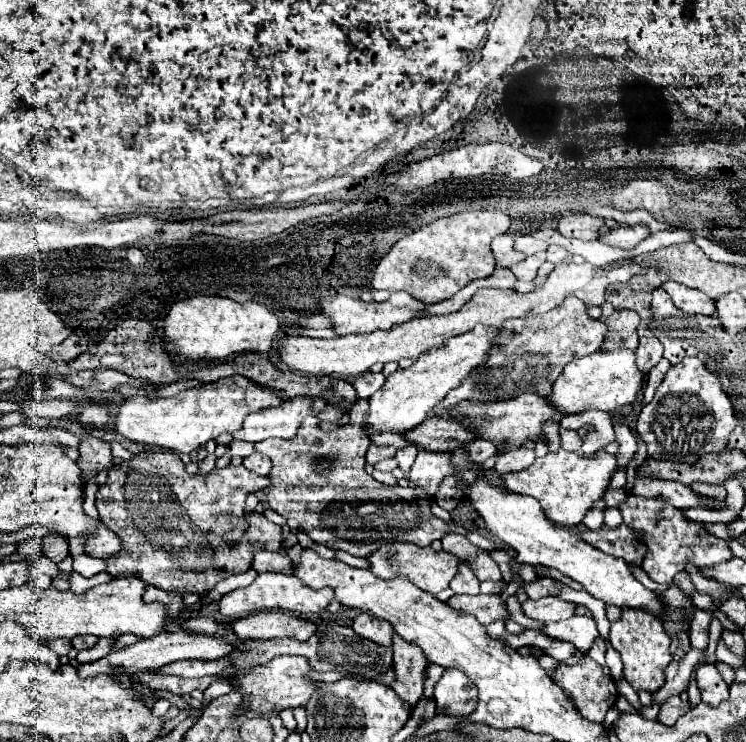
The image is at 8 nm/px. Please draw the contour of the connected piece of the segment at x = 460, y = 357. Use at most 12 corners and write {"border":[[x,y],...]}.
{"border":[[477,327],[397,369],[369,397],[365,433],[405,433],[481,361]]}

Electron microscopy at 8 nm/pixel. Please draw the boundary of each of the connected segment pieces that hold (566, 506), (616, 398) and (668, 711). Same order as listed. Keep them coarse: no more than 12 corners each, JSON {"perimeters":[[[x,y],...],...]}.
{"perimeters":[[[547,453],[503,475],[551,523],[579,525],[603,497],[615,455]],[[635,351],[571,361],[549,403],[565,413],[633,405]],[[669,697],[661,705],[657,721],[673,725],[689,709],[679,697]]]}

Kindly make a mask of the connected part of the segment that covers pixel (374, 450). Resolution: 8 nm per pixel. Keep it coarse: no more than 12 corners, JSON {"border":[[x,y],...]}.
{"border":[[369,445],[369,463],[393,457],[395,447]]}

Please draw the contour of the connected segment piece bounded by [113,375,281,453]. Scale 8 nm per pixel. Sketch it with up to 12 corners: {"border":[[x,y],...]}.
{"border":[[241,377],[167,399],[129,397],[115,431],[191,453],[277,393]]}

